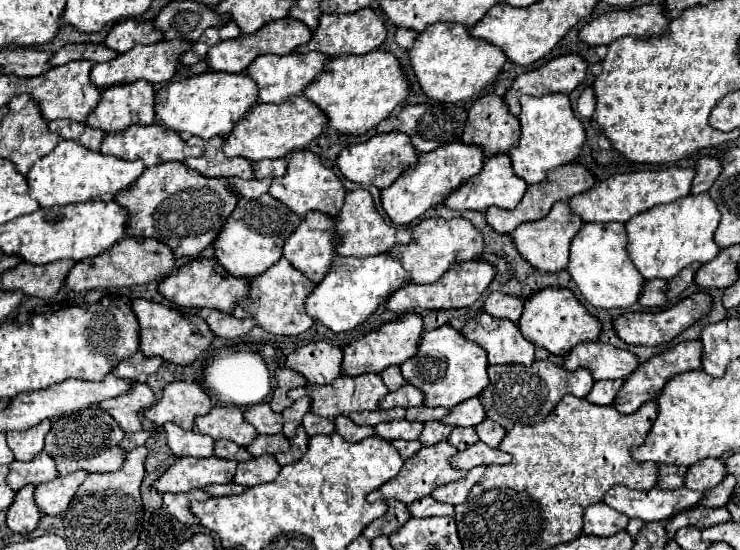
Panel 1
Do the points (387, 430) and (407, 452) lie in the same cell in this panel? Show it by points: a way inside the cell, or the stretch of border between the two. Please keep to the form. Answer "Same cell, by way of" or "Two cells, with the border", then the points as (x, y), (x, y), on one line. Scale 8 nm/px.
Two cells, with the border (392, 441), (396, 441), (399, 439), (405, 441), (414, 441), (420, 439)

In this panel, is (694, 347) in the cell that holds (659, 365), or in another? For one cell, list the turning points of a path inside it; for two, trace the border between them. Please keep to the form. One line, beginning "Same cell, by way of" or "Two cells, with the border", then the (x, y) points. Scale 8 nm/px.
Same cell, by way of (658, 367), (680, 362)

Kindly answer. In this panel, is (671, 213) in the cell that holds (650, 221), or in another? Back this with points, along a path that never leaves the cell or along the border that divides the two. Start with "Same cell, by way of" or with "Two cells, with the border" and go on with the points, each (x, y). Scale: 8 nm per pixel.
Same cell, by way of (660, 217)

